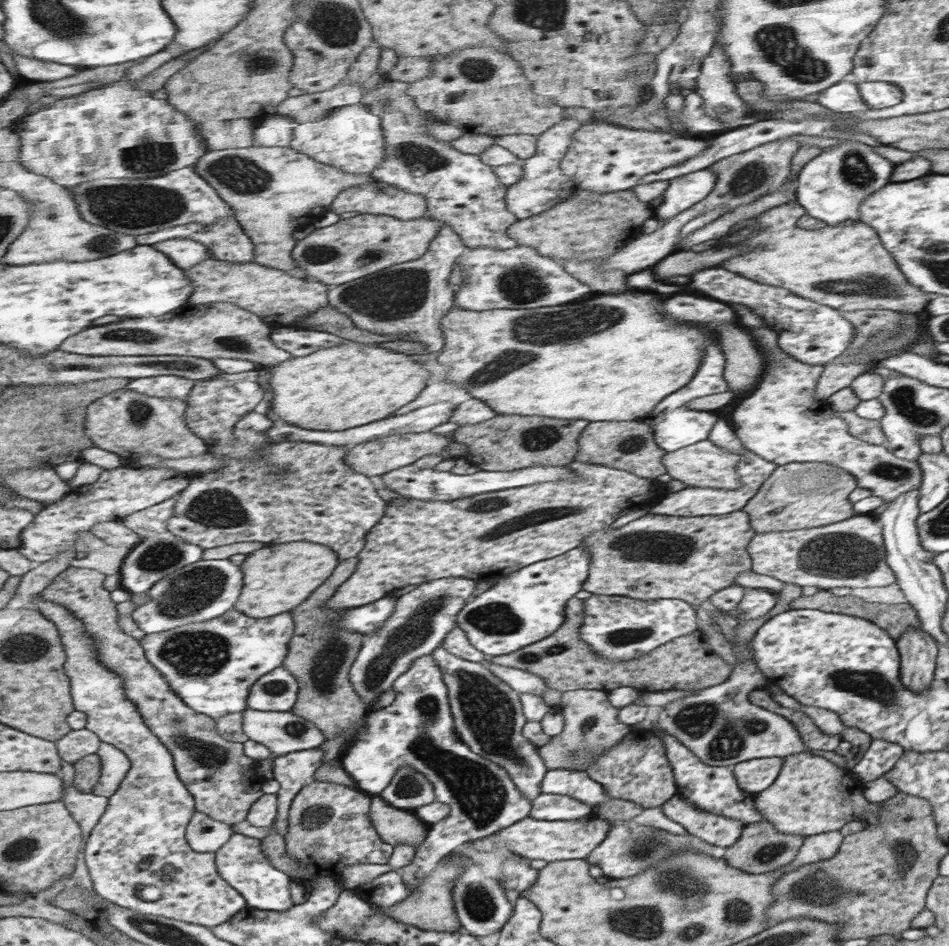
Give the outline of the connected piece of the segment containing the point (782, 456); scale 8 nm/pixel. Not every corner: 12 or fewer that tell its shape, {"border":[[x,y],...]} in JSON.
{"border":[[749,331],[764,362],[731,410],[742,448],[776,466],[824,463],[884,500],[916,461],[859,440],[815,397],[823,366]]}

